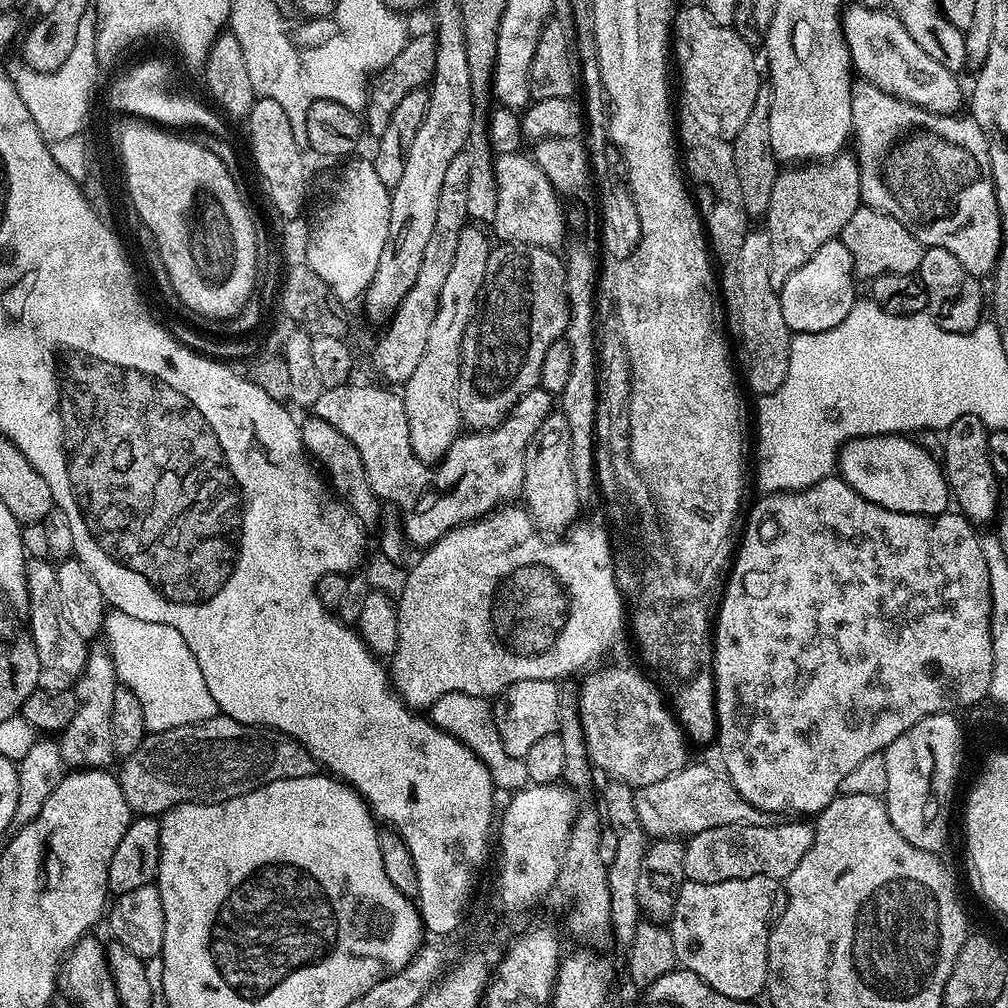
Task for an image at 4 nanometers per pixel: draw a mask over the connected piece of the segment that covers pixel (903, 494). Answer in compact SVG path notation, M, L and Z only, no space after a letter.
M904 434L858 436L847 440L838 457L838 475L864 498L895 512L940 516L950 508L950 489L941 461Z

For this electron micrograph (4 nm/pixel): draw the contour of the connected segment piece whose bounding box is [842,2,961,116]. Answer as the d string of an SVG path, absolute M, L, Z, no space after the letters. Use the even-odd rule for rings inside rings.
M859 2L853 3L853 8L845 7L842 12L842 27L844 30L844 41L850 50L853 69L860 72L865 81L874 86L878 86L883 92L888 92L896 96L899 100L905 100L911 104L917 104L919 108L924 108L928 112L938 112L951 116L959 113L960 108L960 84L957 73L946 70L946 66L934 62L914 38L910 38L910 30L902 26L902 22L891 11L884 8L867 8Z

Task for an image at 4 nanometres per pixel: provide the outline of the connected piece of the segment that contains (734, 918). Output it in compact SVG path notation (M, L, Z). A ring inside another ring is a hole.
M774 876L709 884L685 880L678 890L670 921L679 967L689 968L720 994L755 1001L768 983L770 934L778 910L787 900L785 885Z

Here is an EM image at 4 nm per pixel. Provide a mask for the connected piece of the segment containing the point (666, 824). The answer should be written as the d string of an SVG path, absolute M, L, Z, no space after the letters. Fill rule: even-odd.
M685 763L682 770L666 774L666 778L658 778L658 782L650 782L650 786L635 789L632 798L634 810L638 810L638 818L649 837L684 838L689 834L718 826L731 824L770 826L777 823L777 813L763 812L750 806L750 802L746 802L746 798L742 798L742 794L734 790L732 780L723 767L715 763L714 765L692 763Z

